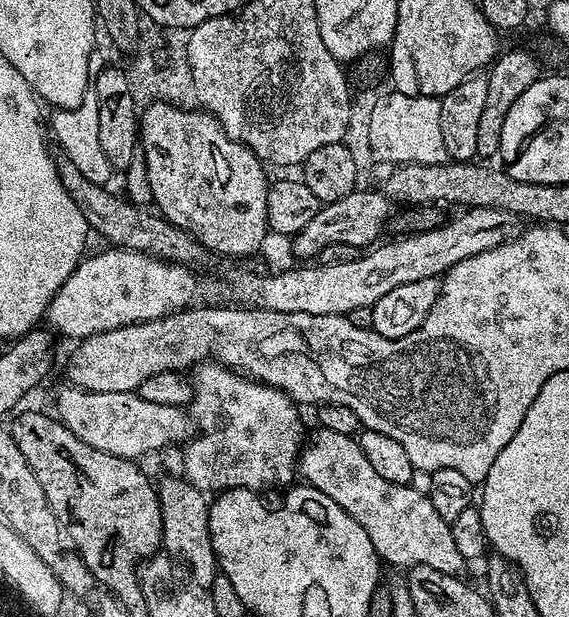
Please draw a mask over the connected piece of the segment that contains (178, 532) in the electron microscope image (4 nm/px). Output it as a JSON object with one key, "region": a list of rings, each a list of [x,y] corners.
{"region":[[[181,475],[178,476],[166,476],[162,481],[159,479],[156,484],[162,519],[162,548],[167,553],[173,554],[176,560],[178,555],[177,563],[187,564],[190,567],[189,579],[208,590],[220,574],[218,559],[212,550],[212,534],[208,526],[210,517],[208,496],[196,486],[192,486],[189,480]]]}

